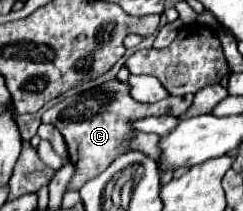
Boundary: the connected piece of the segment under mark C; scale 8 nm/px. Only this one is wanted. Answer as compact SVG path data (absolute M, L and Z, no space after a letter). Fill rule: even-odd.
M113 78L97 88L63 98L59 104L43 112L41 122L53 124L63 134L67 142L69 158L75 166L75 174L67 190L81 190L85 182L89 182L93 176L99 176L117 156L121 156L127 150L129 138L137 134L137 130L133 128L137 120L147 116L161 116L161 114L181 116L191 108L191 104L193 104L193 96L169 96L165 100L159 100L159 104L137 102L131 96L129 82L121 82Z

